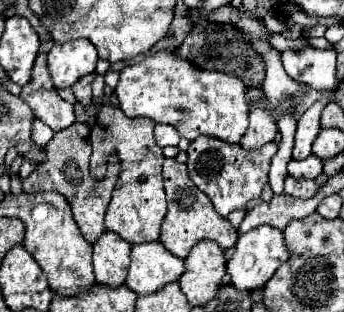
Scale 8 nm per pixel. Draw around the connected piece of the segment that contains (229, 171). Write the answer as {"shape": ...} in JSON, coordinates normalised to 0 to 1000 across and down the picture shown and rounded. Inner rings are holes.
{"shape":[[[578,436],[549,462],[549,481],[544,481],[549,571],[567,583],[567,596],[584,615],[596,615],[613,635],[625,673],[642,692],[666,692],[666,679],[677,679],[683,667],[706,667],[724,641],[759,628],[759,609],[776,583],[782,519],[799,487],[805,487],[799,455],[770,462],[770,474],[712,487],[695,462],[654,462],[648,449]]]}

